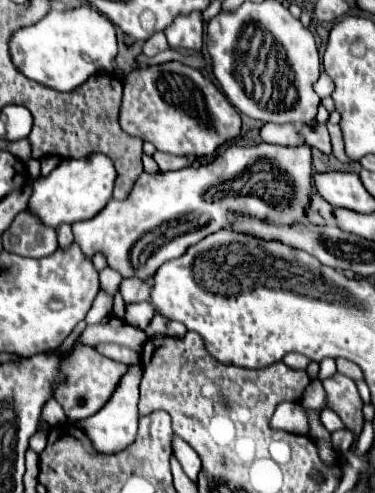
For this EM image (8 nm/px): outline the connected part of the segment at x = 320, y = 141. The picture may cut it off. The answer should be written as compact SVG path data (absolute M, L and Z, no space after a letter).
M305 125L301 129L303 137L305 137L305 143L311 145L311 147L317 147L319 151L323 153L331 153L331 141L329 141L329 133L327 133L327 127L325 125L317 125L317 127L309 127Z

